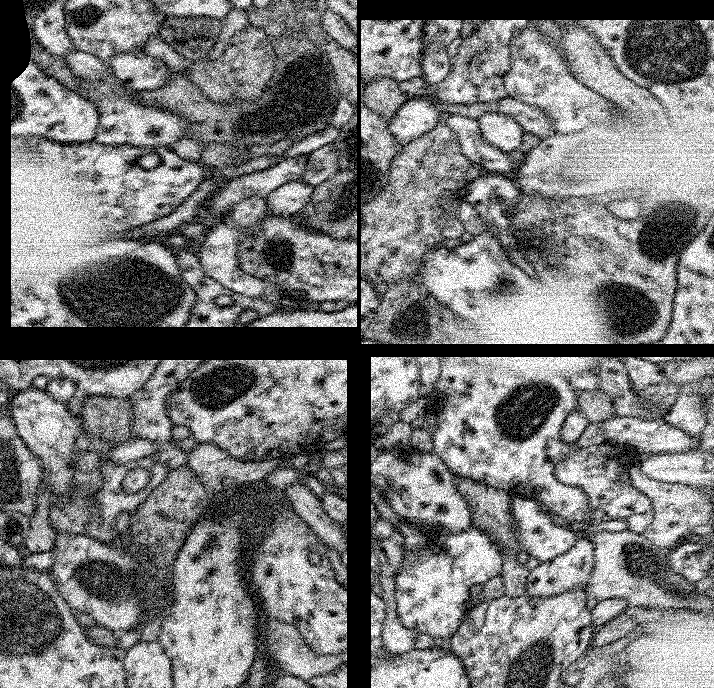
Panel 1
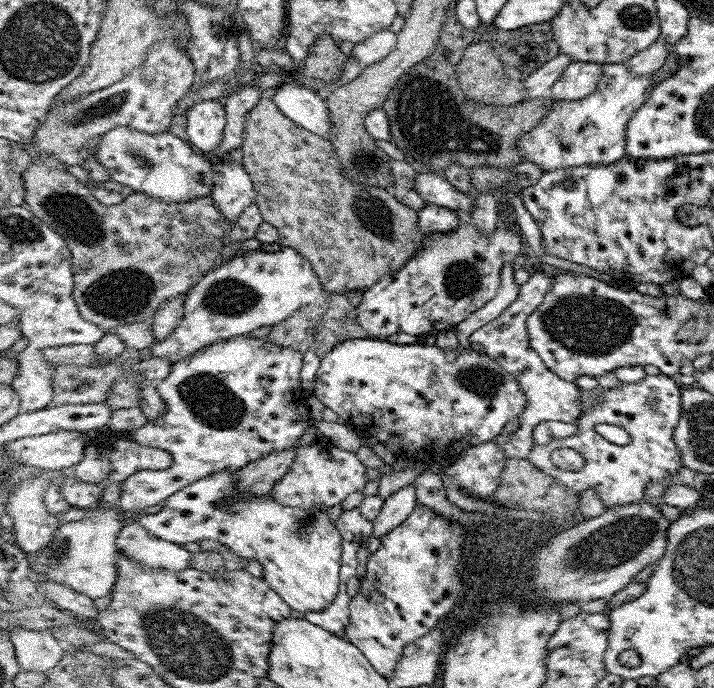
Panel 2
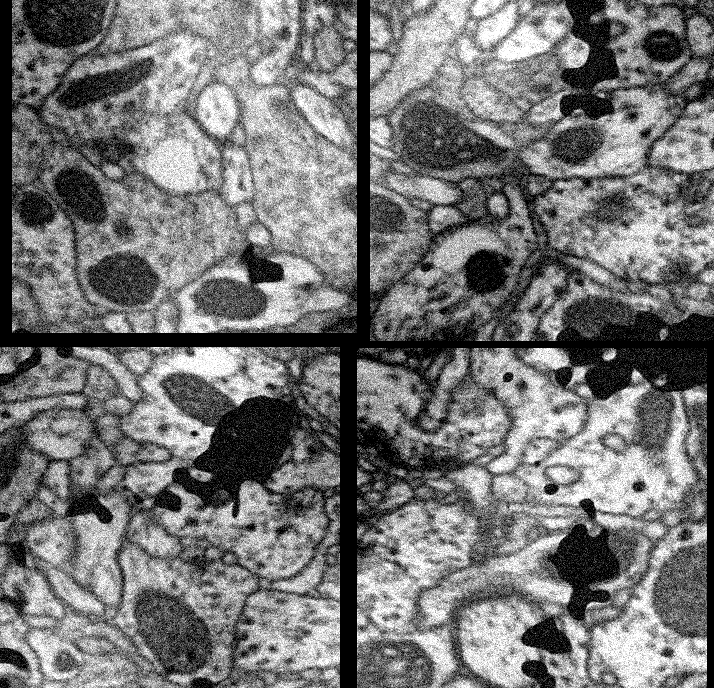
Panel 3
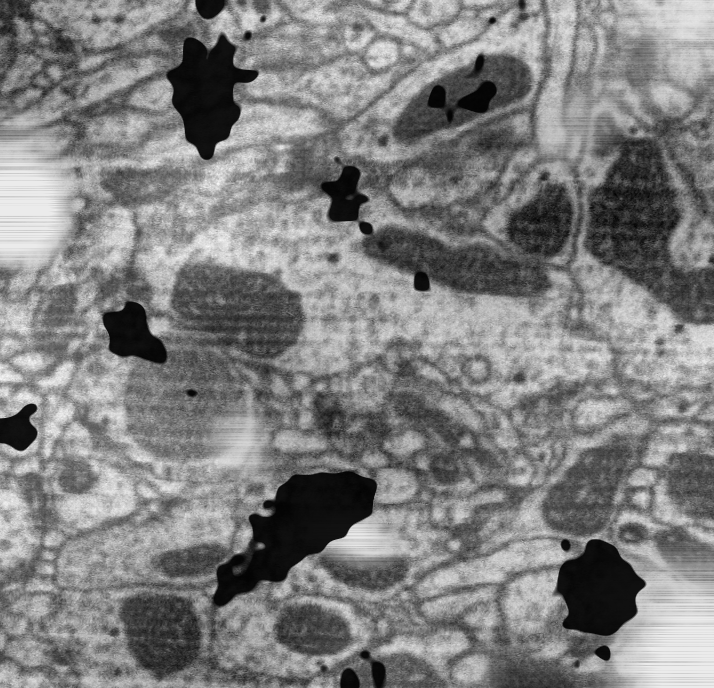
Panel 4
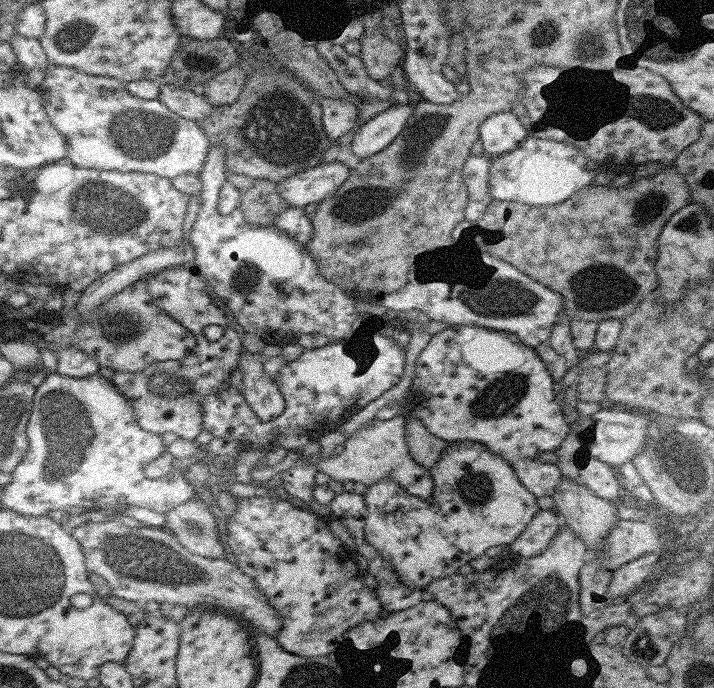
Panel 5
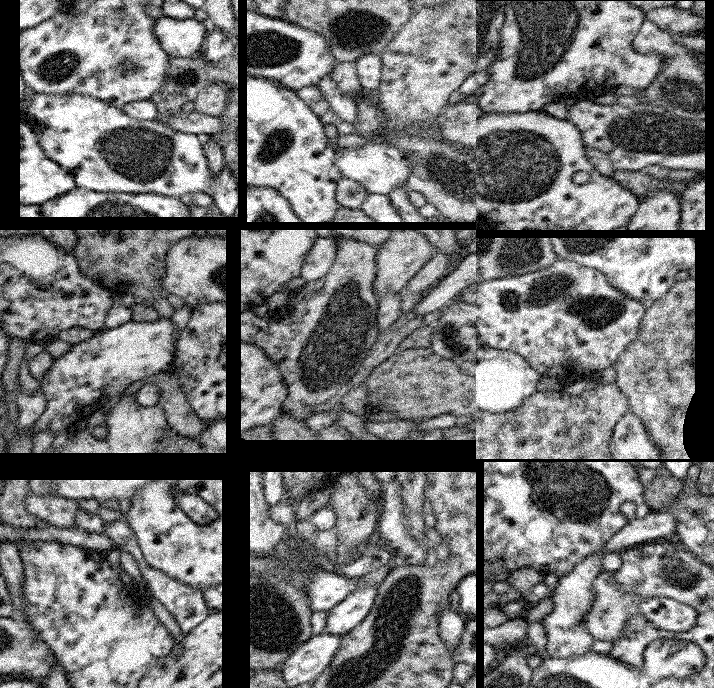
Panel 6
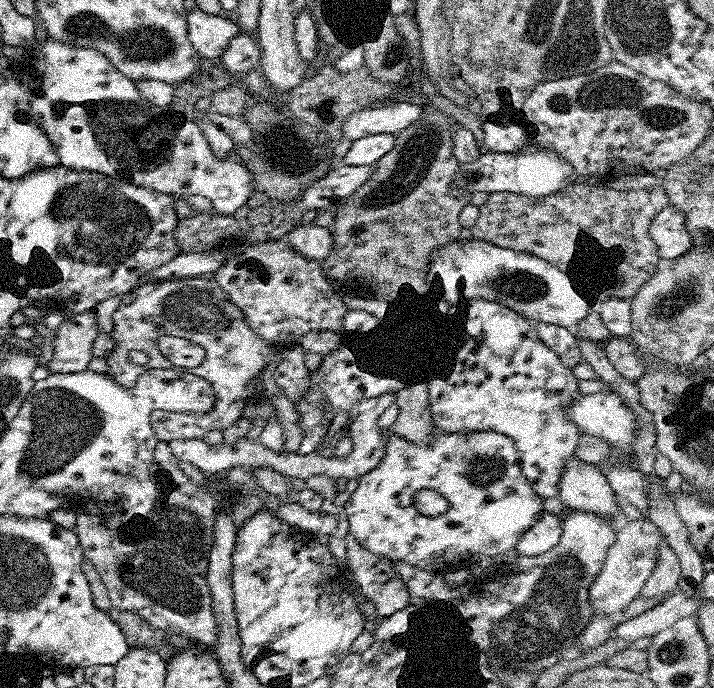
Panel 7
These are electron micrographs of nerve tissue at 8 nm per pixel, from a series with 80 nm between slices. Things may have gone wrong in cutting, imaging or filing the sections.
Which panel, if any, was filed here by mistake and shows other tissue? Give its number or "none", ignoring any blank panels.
4

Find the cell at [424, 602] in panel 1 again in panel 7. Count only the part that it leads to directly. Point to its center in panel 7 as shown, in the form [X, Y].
[491, 508]

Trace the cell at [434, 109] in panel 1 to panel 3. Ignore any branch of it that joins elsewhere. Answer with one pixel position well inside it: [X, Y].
[323, 116]

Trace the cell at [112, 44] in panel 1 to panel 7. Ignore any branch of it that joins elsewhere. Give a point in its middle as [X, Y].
[138, 25]

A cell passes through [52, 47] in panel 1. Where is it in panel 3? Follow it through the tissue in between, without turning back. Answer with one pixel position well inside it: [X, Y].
[703, 41]

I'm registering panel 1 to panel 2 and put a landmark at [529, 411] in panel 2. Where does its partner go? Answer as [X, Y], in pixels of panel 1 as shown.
[170, 424]

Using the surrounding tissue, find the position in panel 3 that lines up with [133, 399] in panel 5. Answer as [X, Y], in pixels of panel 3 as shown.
[575, 405]

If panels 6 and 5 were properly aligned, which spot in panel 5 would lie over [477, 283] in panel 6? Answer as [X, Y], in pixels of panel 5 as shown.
[536, 74]

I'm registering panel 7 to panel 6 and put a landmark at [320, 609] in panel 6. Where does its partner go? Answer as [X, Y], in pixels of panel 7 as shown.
[344, 141]

